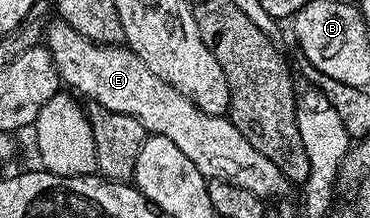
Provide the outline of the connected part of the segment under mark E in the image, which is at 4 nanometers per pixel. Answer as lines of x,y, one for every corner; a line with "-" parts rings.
52,20
47,23
45,45
55,61
55,67
64,87
72,86
67,88
84,99
91,98
87,100
94,105
103,106
113,112
121,112
125,116
133,116
148,134
166,136
168,140
173,140
173,144
177,144
177,148
181,148
181,152
185,152
185,156
189,156
189,160
197,164
197,168
207,179
220,178
229,184
237,184
237,188
245,188
264,200
279,198
289,189
288,180
281,172
281,168
277,168
277,164
273,164
269,156
257,152
257,148
253,148
253,144
249,144
249,140
245,140
241,132
237,132
230,117
201,112
201,108
197,108
188,98
181,96
177,88
153,76
153,72
149,72
149,68
145,68
145,64
141,64
139,57
132,50
128,50
126,45
94,42
81,36
79,30
75,30
68,22
62,20

